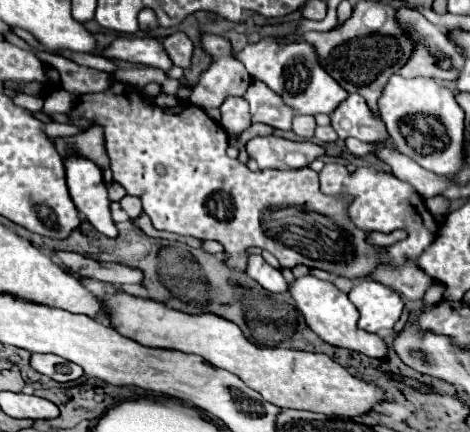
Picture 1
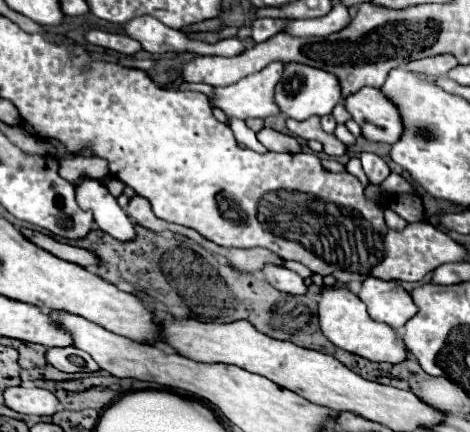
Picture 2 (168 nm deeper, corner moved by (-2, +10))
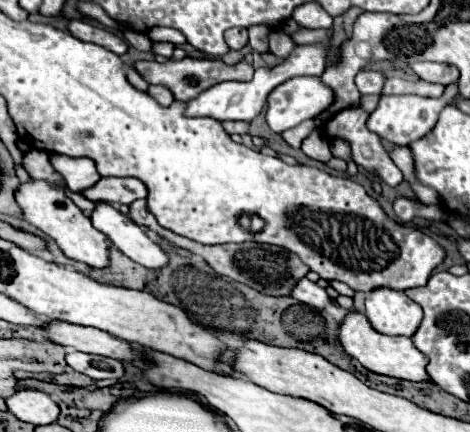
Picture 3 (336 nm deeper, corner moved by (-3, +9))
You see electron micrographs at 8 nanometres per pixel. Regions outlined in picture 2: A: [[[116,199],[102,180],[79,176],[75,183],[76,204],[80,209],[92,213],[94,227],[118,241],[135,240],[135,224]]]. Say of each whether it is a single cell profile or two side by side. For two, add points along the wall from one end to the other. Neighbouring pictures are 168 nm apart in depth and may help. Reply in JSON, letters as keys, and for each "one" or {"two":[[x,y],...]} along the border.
{"A":"one"}

